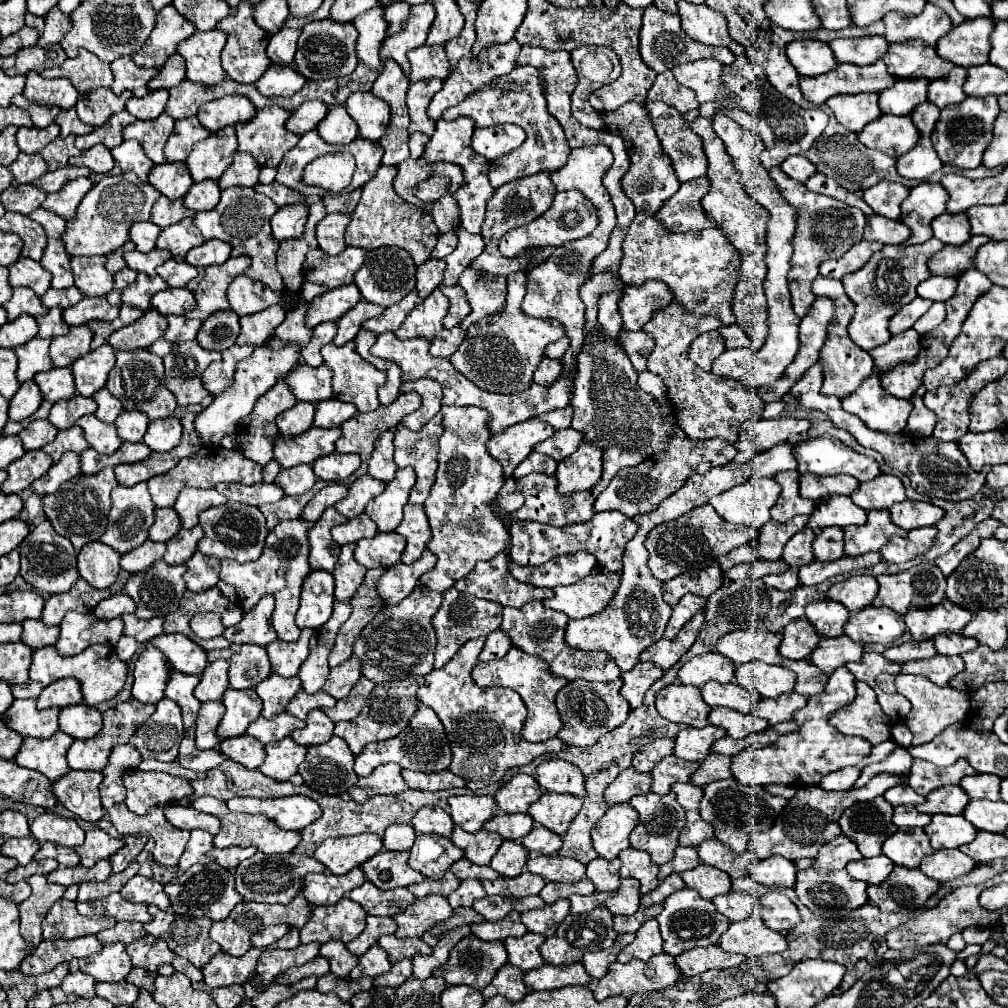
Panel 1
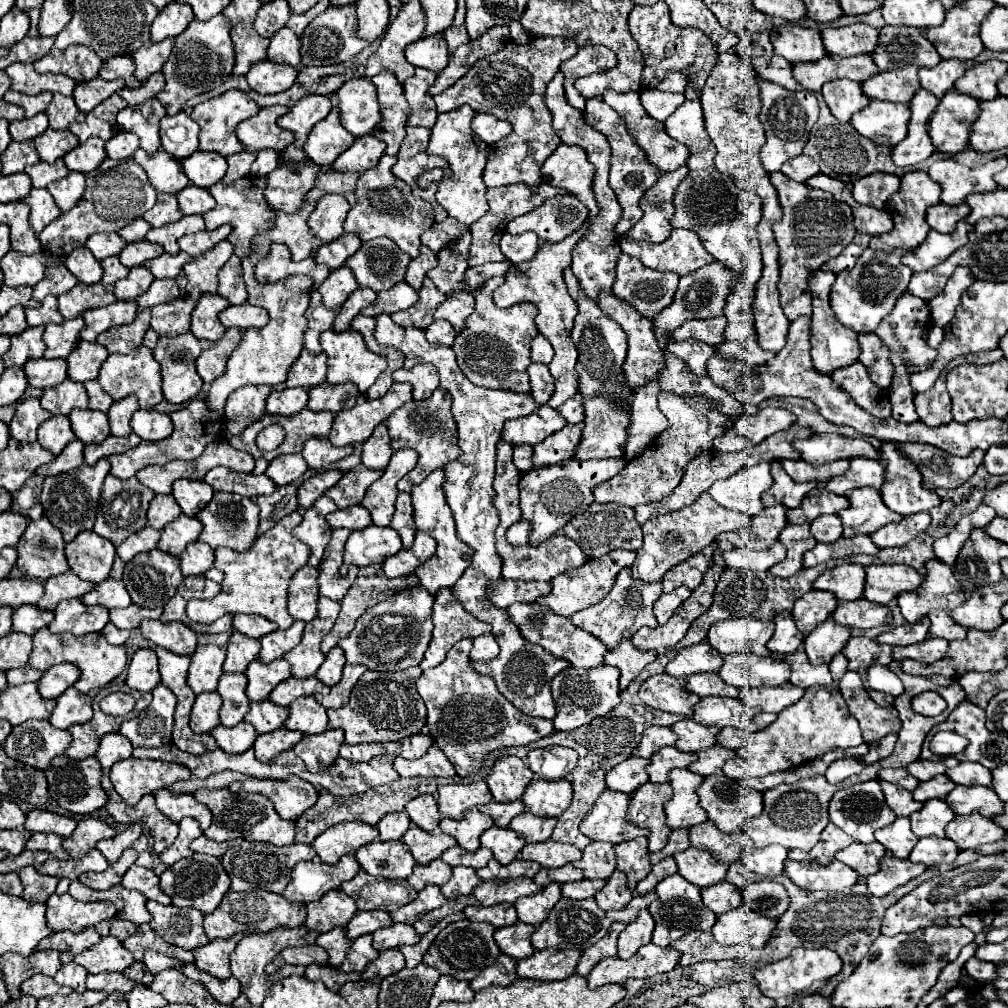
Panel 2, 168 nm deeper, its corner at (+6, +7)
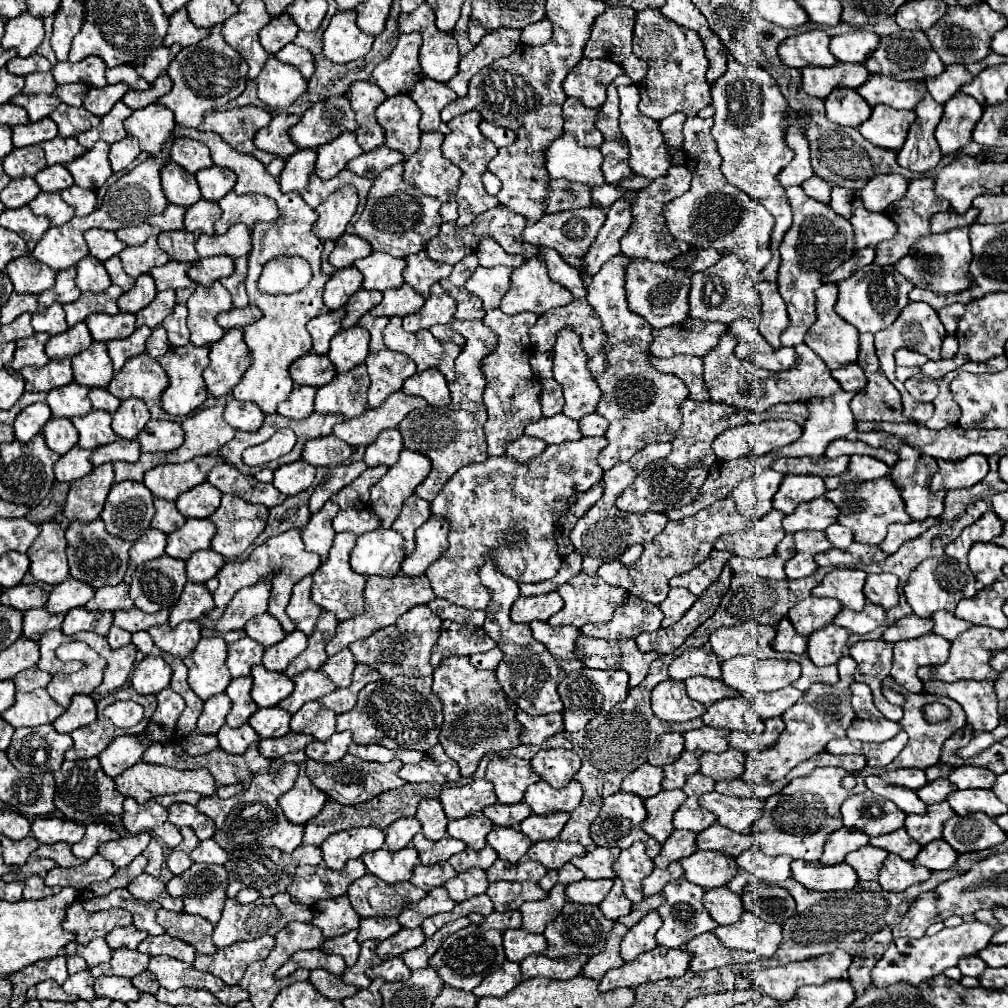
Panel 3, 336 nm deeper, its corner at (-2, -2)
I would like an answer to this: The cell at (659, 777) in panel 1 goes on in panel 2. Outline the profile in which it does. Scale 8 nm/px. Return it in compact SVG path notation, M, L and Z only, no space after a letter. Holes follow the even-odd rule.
M666 746L662 750L658 750L648 764L648 776L650 782L668 782L668 774L674 768L688 768L692 762L696 762L696 754L694 752L680 752L674 746Z

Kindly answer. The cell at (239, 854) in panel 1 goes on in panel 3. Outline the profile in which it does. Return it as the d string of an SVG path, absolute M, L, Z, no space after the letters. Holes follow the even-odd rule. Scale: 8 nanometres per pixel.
M206 839L206 841L200 841L200 845L190 853L190 859L194 863L224 865L228 861L228 853L214 839Z

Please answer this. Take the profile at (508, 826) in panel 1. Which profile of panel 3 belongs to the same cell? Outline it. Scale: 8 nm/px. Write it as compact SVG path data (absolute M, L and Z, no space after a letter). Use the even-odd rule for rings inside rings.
M520 801L520 803L514 803L514 805L500 805L500 803L494 803L490 807L486 807L482 811L496 827L514 827L518 825L520 821L524 821L532 809Z

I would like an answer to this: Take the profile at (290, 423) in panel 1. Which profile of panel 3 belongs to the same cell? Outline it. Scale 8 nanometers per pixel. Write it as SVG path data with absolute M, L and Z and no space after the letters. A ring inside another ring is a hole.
M294 387L294 391L288 395L286 401L278 405L278 413L290 419L306 419L314 413L314 387Z

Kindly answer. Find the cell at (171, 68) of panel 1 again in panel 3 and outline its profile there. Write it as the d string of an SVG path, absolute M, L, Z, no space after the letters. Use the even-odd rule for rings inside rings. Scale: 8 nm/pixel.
M172 45L172 47L158 47L154 53L150 53L144 61L136 63L136 71L148 81L154 83L156 77L160 77L162 73L166 73L168 65L172 63L172 59L180 53L180 45Z

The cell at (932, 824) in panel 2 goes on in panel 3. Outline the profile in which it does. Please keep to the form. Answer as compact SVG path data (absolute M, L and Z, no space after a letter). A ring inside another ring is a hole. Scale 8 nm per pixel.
M942 801L940 805L928 805L926 815L908 815L904 829L914 841L926 845L942 837L942 825L950 817L954 817L954 811L946 801Z

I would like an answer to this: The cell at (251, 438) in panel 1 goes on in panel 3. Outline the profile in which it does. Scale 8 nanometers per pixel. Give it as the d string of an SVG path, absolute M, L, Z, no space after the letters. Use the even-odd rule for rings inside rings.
M232 399L224 409L224 421L238 431L256 431L262 425L264 417L266 415L258 409L258 405L246 401Z

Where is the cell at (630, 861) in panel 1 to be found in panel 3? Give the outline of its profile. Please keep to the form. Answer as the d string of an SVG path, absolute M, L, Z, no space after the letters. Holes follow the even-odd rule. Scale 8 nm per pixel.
M636 841L632 847L620 851L616 865L612 865L616 869L616 877L622 879L624 883L624 895L632 901L638 903L642 897L640 885L642 879L648 877L654 869L652 859L646 855L646 847L642 841Z

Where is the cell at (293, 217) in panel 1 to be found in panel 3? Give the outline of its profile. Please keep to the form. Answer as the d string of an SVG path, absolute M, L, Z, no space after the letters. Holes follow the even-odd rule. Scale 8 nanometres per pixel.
M298 149L292 157L286 157L286 167L280 175L280 187L284 193L302 191L308 185L308 179L314 171L316 151L314 149Z

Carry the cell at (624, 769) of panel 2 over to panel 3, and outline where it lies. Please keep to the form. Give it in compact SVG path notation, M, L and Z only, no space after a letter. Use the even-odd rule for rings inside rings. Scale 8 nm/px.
M644 763L622 781L622 791L648 799L662 789L660 787L662 777L664 777L664 771L660 767L652 767L650 763Z

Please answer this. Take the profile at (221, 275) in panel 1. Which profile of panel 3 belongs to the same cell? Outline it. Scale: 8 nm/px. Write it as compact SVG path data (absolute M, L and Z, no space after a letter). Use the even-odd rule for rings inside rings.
M208 257L208 259L198 259L192 263L192 267L188 269L188 277L194 283L200 285L212 285L214 281L228 277L234 273L234 261L230 257Z

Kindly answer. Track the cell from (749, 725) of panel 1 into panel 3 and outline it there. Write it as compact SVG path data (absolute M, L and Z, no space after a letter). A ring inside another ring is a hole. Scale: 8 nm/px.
M742 695L712 703L702 715L702 719L708 727L716 729L728 729L728 731L738 729L756 735L764 731L764 719L760 719L760 715L752 709L750 701Z

